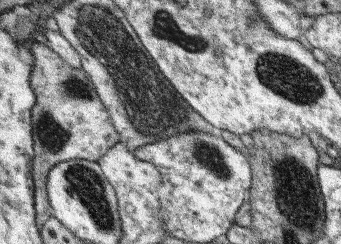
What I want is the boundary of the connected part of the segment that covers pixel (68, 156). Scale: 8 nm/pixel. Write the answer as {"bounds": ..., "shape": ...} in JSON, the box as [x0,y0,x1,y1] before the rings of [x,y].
{"bounds":[30,43,121,228],"shape":[[[37,43],[33,46],[30,55],[33,56],[33,62],[36,64],[34,72],[32,72],[32,86],[36,88],[36,105],[34,108],[34,128],[36,128],[36,154],[38,154],[38,164],[34,160],[34,176],[36,176],[36,210],[40,216],[40,228],[52,218],[55,208],[50,202],[48,193],[48,174],[57,165],[67,160],[91,160],[98,161],[118,143],[121,142],[121,134],[116,130],[114,122],[112,122],[111,113],[108,112],[107,106],[104,105],[100,98],[99,92],[92,84],[91,77],[88,76],[81,68],[72,68],[70,64],[66,64],[52,48],[47,44]]]}

